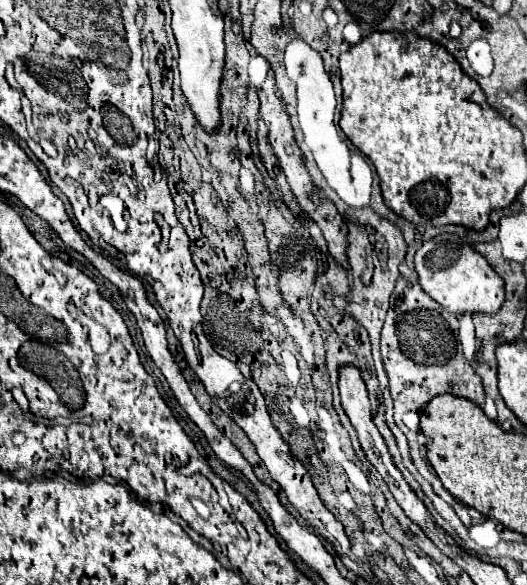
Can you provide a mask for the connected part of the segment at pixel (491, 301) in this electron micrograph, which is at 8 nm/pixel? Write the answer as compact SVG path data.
M438 234L426 240L414 256L416 272L422 290L452 314L498 312L504 302L504 282L494 268L470 244L464 244L456 234Z

